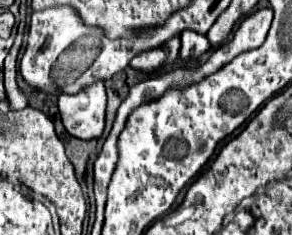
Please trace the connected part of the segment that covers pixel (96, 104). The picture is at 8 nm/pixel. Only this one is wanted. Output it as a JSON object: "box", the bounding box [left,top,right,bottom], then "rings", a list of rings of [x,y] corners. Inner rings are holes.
{"box":[57,79,107,139],"rings":[[[101,79],[83,87],[75,95],[59,93],[57,105],[69,135],[77,139],[97,139],[103,133],[107,95]]]}

